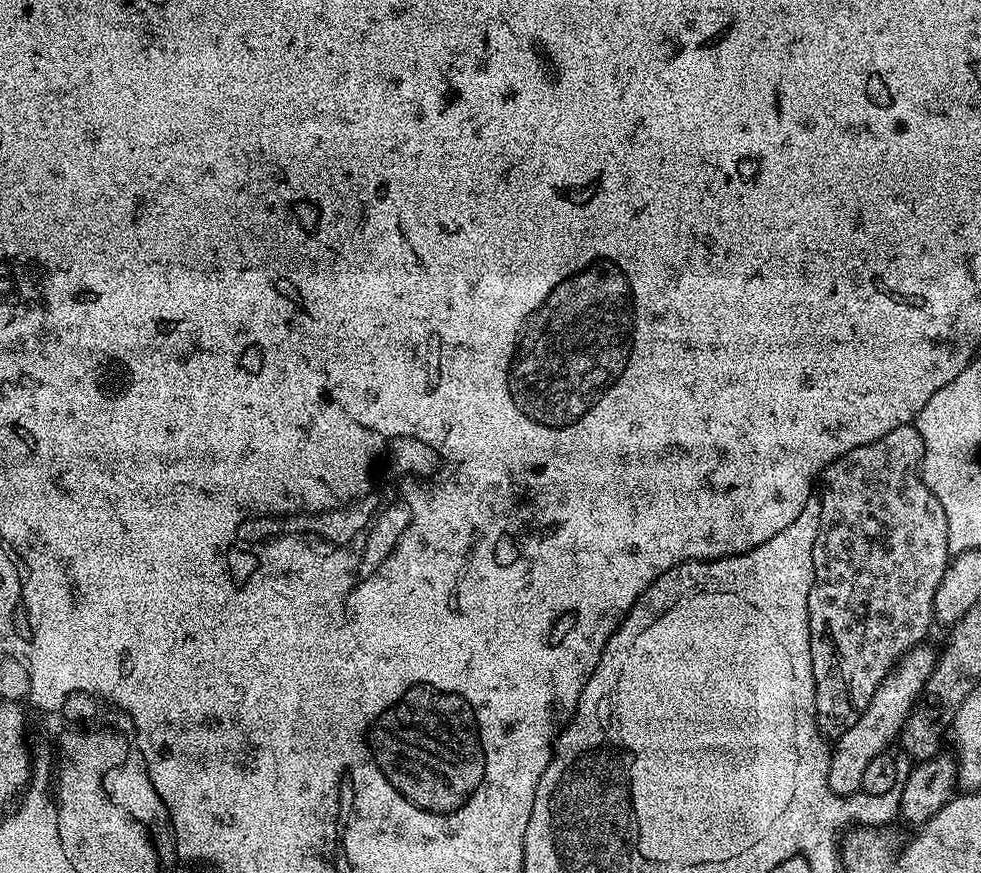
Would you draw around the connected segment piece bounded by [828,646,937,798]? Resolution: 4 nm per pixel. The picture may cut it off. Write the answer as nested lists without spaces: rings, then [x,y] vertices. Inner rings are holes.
[[[928,646],[912,648],[893,667],[888,676],[874,690],[874,698],[870,698],[870,706],[841,736],[835,737],[828,758],[828,785],[834,794],[841,798],[852,798],[860,792],[862,774],[866,765],[878,754],[888,752],[897,743],[906,718],[912,713],[912,707],[924,689],[924,683],[936,665],[937,653],[931,652]],[[836,744],[836,745],[835,745]]]

